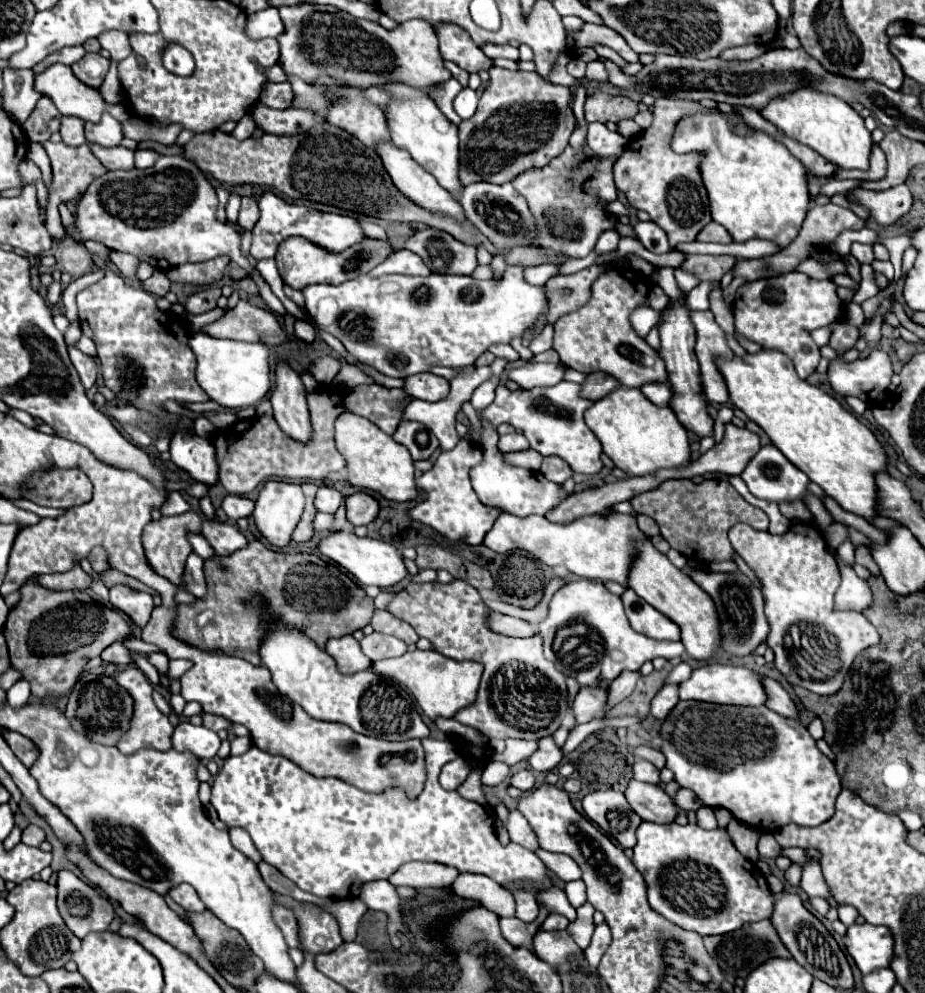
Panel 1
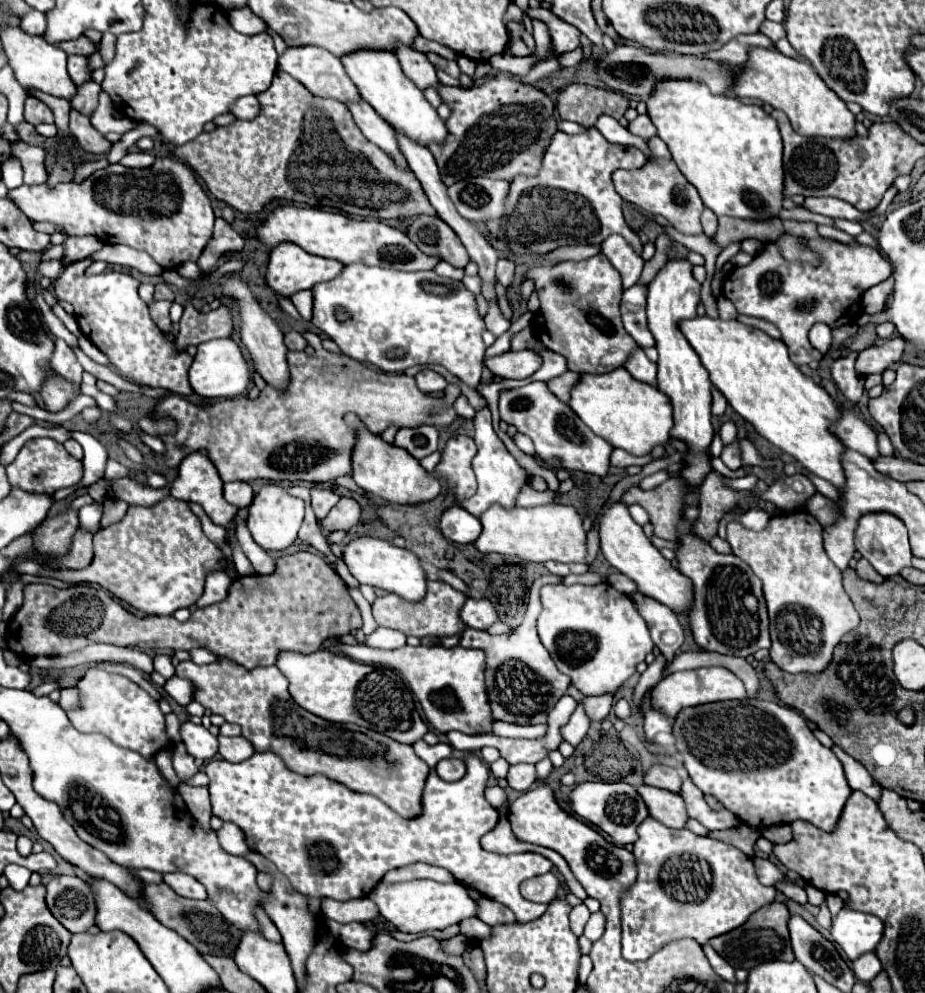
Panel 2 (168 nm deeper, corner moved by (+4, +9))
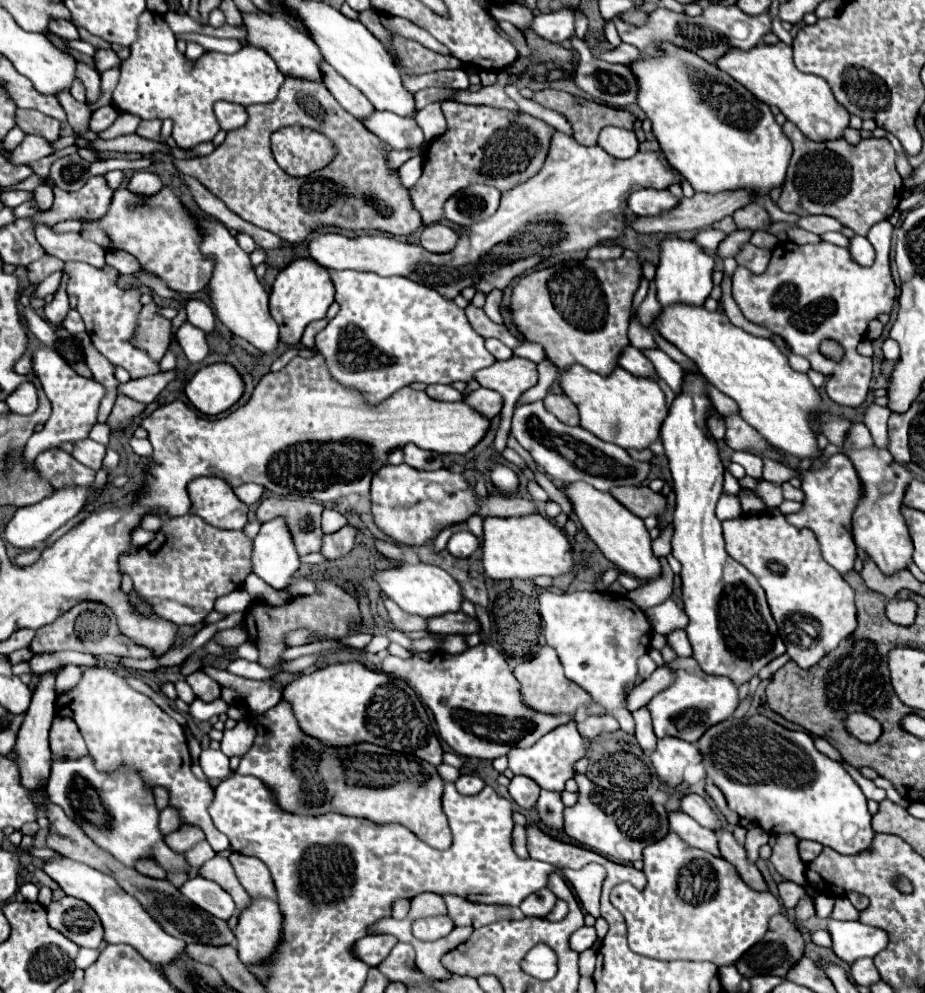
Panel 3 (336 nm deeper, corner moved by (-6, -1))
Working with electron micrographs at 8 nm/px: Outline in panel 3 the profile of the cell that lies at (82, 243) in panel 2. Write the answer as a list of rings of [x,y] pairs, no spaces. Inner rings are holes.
[[[64,272],[62,274],[62,282],[60,282],[60,288],[56,290],[54,294],[54,300],[50,304],[44,306],[44,316],[56,324],[56,326],[62,326],[62,320],[68,312],[68,296],[66,296],[66,282],[68,282],[68,274]]]

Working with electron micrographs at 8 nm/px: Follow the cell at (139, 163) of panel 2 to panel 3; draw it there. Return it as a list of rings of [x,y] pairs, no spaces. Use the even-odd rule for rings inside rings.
[[[140,170],[140,172],[134,172],[134,176],[130,178],[128,182],[128,188],[136,194],[146,194],[146,196],[152,196],[156,194],[160,188],[162,188],[162,180],[158,174],[154,172],[148,172],[148,170]]]

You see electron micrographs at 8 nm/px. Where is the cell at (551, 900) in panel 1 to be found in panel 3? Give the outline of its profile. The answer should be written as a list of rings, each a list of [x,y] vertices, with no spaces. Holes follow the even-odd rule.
[[[582,926],[580,930],[576,930],[572,936],[570,936],[570,946],[574,950],[586,950],[586,948],[592,948],[592,944],[596,942],[596,928],[594,926]]]

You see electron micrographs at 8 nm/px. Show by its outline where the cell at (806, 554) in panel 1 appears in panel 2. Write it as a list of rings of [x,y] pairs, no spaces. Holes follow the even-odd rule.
[[[806,510],[772,516],[764,530],[754,532],[738,520],[726,526],[726,542],[732,554],[746,560],[764,582],[764,598],[770,614],[770,660],[786,672],[818,672],[828,666],[834,646],[858,626],[860,618],[842,588],[842,572],[822,550],[822,526]]]

